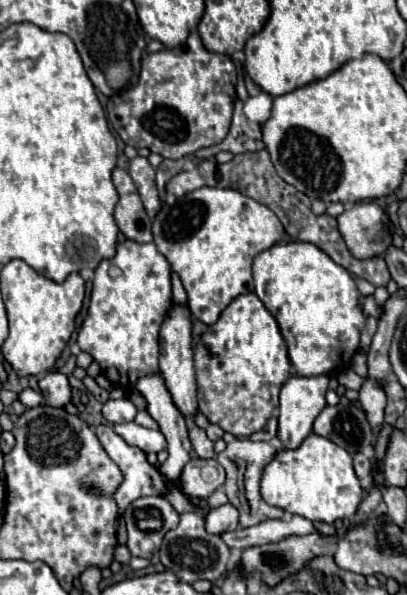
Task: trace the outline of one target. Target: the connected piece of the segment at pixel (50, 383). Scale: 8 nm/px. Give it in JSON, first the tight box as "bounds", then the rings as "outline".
{"bounds":[38,371,70,407],"outline":[[[48,371],[44,377],[40,377],[38,387],[52,407],[64,407],[70,401],[70,383],[68,377],[60,371]]]}

